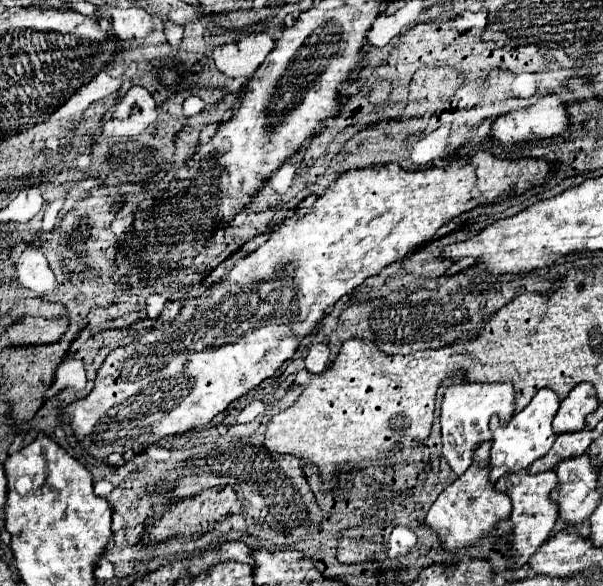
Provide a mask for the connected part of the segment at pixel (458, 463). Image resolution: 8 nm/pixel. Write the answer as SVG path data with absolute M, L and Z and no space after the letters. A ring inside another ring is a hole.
M455 381L445 389L445 397L441 403L441 435L443 435L443 457L447 459L449 467L463 475L471 465L473 451L491 439L489 421L493 415L499 417L501 423L509 423L513 415L513 401L515 391L509 381L505 383L467 383Z

